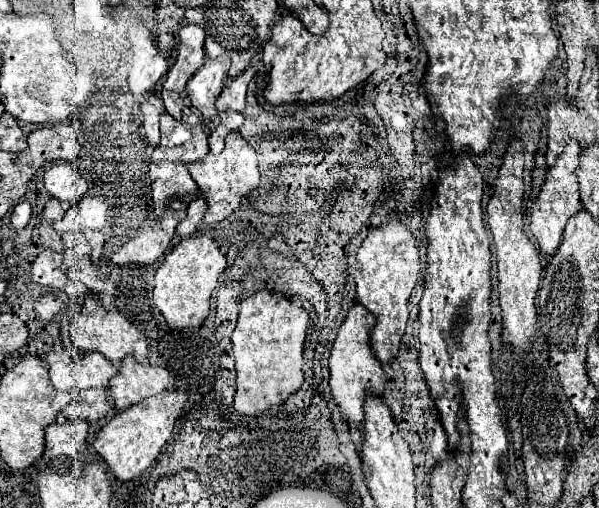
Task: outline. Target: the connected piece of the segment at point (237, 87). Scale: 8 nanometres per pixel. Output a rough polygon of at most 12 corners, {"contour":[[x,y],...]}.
{"contour":[[257,67],[235,77],[217,97],[217,111],[237,111],[245,107],[247,85]]}

